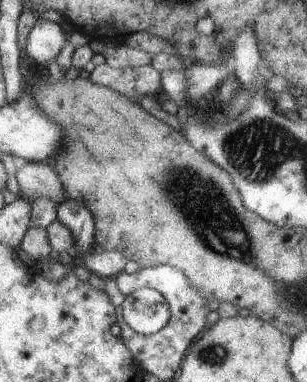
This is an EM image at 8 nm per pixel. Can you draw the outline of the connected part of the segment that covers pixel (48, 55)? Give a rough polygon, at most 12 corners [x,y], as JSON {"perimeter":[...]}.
{"perimeter":[[39,17],[26,54],[40,66],[53,62],[68,38],[57,22]]}

